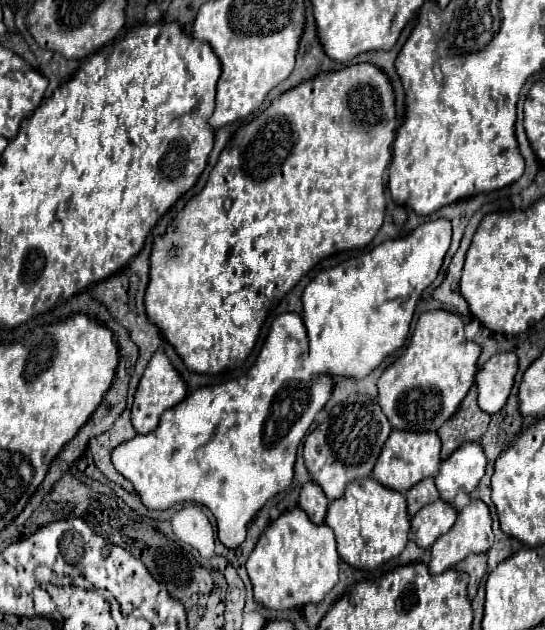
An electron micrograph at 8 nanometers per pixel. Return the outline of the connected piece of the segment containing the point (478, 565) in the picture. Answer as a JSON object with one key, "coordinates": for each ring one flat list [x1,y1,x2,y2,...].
{"coordinates":[[482,553,482,555,472,555,472,557,464,559,464,561,460,561,460,563,456,565,456,569,466,571,466,573,470,575,468,597,472,599,472,597,476,595,476,591,478,591,478,585,480,585,480,581,482,581,482,577,486,575,486,555,484,555,484,553]]}

